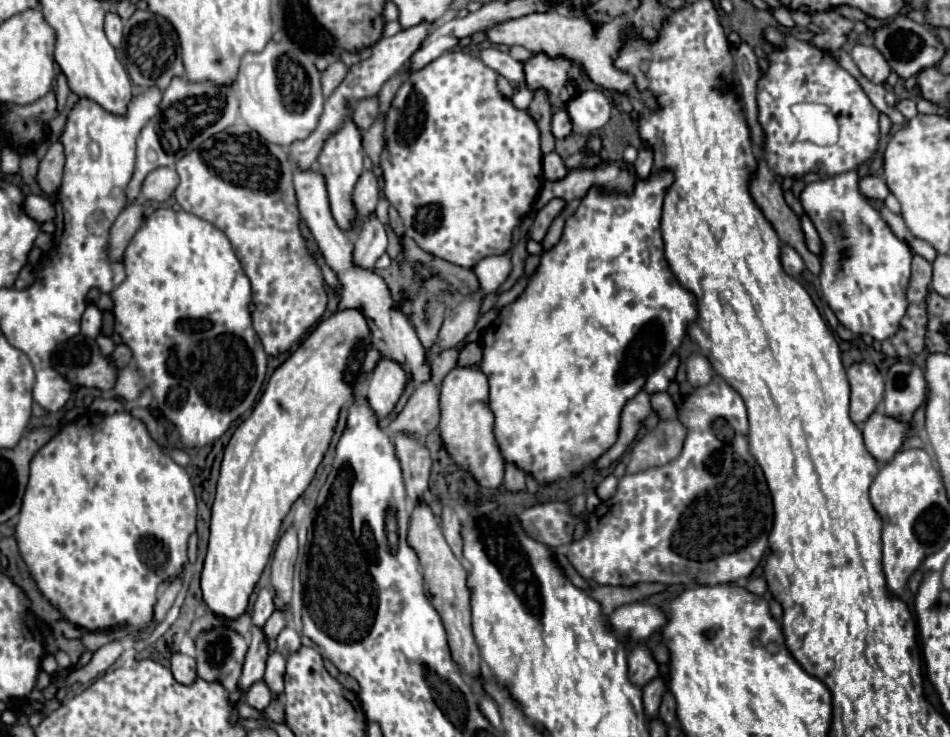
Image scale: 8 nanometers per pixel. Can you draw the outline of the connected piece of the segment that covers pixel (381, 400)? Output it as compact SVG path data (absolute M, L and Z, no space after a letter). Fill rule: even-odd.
M382 359L374 371L372 379L366 385L366 399L370 409L376 413L376 417L388 417L398 399L402 397L402 391L406 387L406 371L388 359Z

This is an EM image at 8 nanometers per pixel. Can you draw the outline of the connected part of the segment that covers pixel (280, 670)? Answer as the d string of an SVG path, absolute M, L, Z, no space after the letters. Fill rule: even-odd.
M278 651L268 657L264 683L272 691L274 699L278 699L282 695L282 689L284 689L284 669L286 669L286 659Z

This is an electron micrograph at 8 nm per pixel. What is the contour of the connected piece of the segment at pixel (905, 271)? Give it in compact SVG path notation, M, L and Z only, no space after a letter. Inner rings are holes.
M858 171L808 183L800 193L800 201L802 207L806 201L806 215L818 229L824 245L820 271L824 301L852 333L866 333L878 341L892 337L908 309L906 285L912 261L910 247L890 231L880 213L858 193ZM834 209L844 213L844 227L838 227L830 219Z

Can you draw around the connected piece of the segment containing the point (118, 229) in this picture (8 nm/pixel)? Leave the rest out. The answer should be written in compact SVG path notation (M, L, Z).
M134 203L128 205L118 219L114 221L112 229L110 229L110 239L108 239L108 259L110 261L118 261L126 249L126 245L130 243L130 237L134 237L134 233L140 229L142 225L142 205Z

